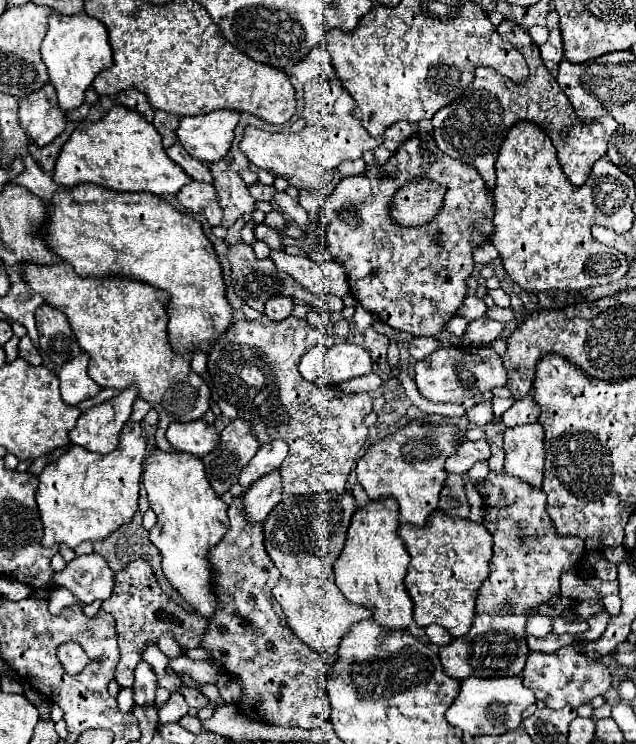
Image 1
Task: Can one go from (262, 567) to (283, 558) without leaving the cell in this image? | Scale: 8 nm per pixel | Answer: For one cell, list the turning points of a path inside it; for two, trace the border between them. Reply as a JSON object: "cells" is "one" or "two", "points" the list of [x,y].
{"cells":"two","points":[[263,523],[266,552],[280,571],[280,581],[273,589],[273,595],[286,615],[288,626],[290,626],[298,639]]}

